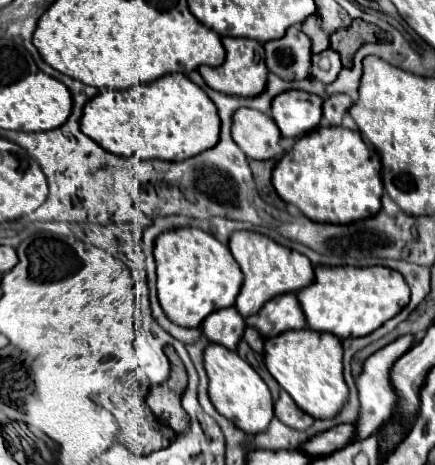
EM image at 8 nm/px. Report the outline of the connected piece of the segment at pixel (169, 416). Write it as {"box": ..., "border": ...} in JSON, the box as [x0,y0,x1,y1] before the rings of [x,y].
{"box":[146,345,188,432],"border":[[[166,345],[163,350],[170,364],[169,377],[150,388],[146,404],[160,422],[168,424],[174,432],[184,432],[188,414],[180,404],[180,396],[186,388],[186,368],[171,345]]]}

